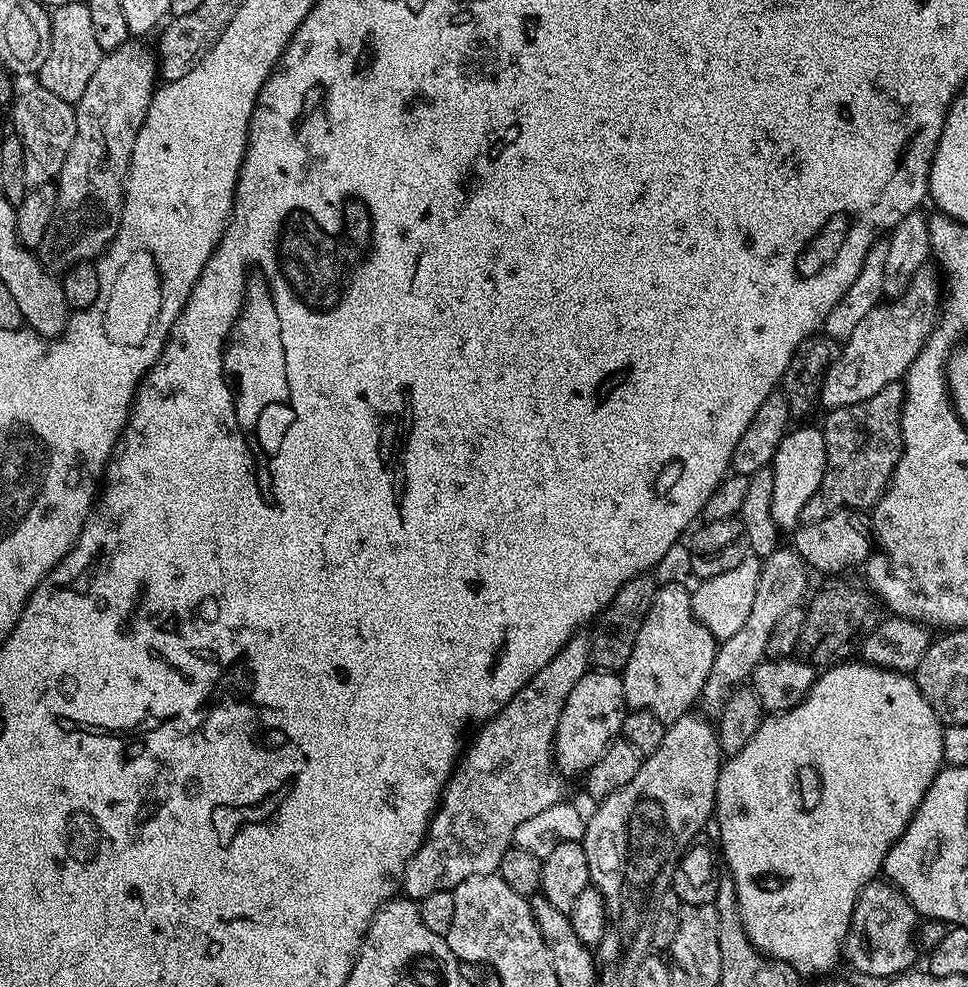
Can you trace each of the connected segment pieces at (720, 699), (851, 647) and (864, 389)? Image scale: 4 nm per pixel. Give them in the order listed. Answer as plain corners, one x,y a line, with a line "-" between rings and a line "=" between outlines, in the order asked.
791,547
775,548
770,555
763,557
758,578
758,591
754,594
754,603
750,614
743,626
735,632
734,638
726,638
717,647
714,666
706,678
706,686
702,693
702,704
713,710
723,708
729,695
751,677
752,672
765,659
766,642
770,638
770,630
774,630
778,618
782,618
782,614
786,614
786,610
797,607
805,599
806,593
809,591
808,575
810,572
804,559
=
828,578
824,585
811,593
804,613
802,638
798,638
796,652
799,659
817,670
845,663
857,651
860,641
878,626
882,619
882,605
863,583
855,584
848,578
=
929,270
914,274
910,286
895,298
877,304
843,341
841,350
828,365
820,387
819,403
831,410
850,406
854,402
866,402
866,398
878,394
882,386
897,383
918,356
926,338
932,333
942,307
942,284

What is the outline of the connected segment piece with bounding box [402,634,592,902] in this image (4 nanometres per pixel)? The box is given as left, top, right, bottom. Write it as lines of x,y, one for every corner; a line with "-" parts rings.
587,635
570,637
554,659
546,662
546,666
542,666
542,670
538,670
538,674
534,674
534,678
530,678
530,682
526,682
498,714
479,725
476,741
463,749
462,759
452,769
452,776
440,795
440,805
432,815
428,832
406,866
402,892
407,899
418,902
431,892
451,892
471,876
495,873
502,862
502,854
513,847
514,830
518,830
526,818
534,818
534,814
565,799
565,777
554,763
558,718
562,718
562,706
566,706
570,690
574,690
584,673
589,671
591,651
592,642

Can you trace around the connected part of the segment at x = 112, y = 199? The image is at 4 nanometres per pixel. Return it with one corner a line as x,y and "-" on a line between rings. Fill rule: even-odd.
129,42
118,46
112,52
106,52
101,55
98,62
98,70
94,70
94,74
90,78
90,82
86,85
86,90
82,93
82,98
76,101
74,107
76,110
76,133
74,134
74,142
70,142
70,150
66,154
66,162
62,162
62,170
59,176
56,177
54,183
58,190
58,202
54,210
54,218
52,219
52,226
46,230
46,234
42,238
38,249
40,263
48,270
67,270
74,267
76,264
87,264
95,261
97,258
103,257
105,250
110,247
112,240
116,237
116,231
120,225
120,211
126,199
126,181
128,178
128,164
132,161
132,151
136,145
136,135
142,126
142,122
146,116
146,110
152,101
152,93
158,87
158,60
148,48
143,48
143,43

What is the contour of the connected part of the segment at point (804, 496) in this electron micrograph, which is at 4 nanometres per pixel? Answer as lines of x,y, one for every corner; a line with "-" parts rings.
819,427
795,428
785,432
770,465
774,474
774,503
770,506
770,514
774,514
774,522
781,530
792,530
800,524
802,506
814,498
814,490
822,486
822,474
826,470
823,431

